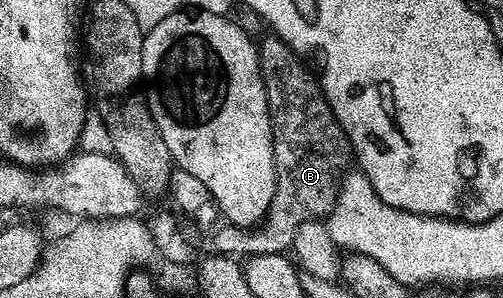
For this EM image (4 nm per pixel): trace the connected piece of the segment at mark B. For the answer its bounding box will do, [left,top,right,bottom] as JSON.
[248,36,353,254]

